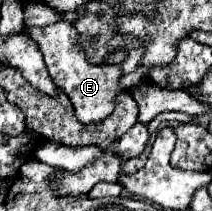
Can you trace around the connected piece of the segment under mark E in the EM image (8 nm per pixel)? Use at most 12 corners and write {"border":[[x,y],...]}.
{"border":[[73,23],[25,27],[81,123],[113,113],[123,71],[89,63]]}

